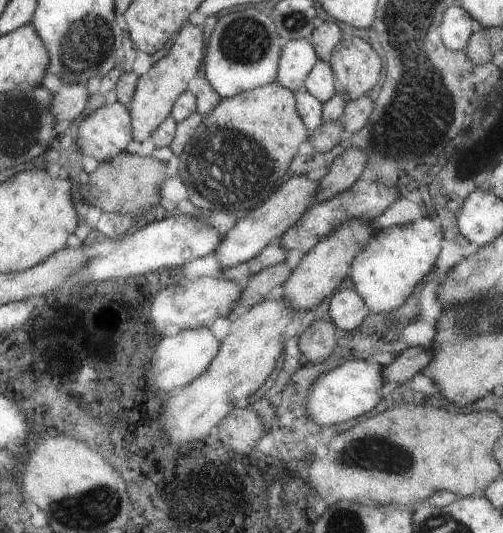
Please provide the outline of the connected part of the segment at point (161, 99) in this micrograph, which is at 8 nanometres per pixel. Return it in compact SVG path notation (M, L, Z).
M185 23L178 31L168 53L152 64L146 73L138 76L134 91L127 108L130 113L130 131L132 141L140 143L169 116L176 98L186 90L188 81L196 75L200 60L204 55L205 44L202 41L202 27Z

